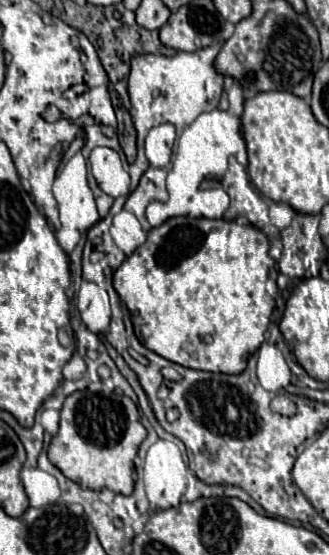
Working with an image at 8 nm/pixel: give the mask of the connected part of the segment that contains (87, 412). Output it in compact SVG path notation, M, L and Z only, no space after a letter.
M81 390L73 392L67 396L63 408L61 408L61 422L59 422L59 432L53 436L49 444L49 460L65 474L65 478L73 480L81 488L89 490L103 490L109 488L115 494L125 494L129 496L133 492L133 458L137 456L139 444L147 438L145 426L141 424L139 410L131 398L125 394L97 394L91 390Z

